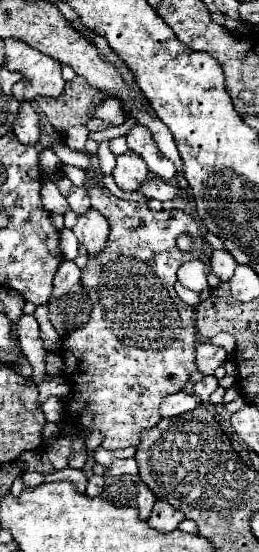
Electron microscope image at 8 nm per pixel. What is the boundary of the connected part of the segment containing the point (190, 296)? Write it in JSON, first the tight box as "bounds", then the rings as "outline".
{"bounds":[175,283,201,307],"outline":[[[177,283],[177,285],[175,285],[175,291],[177,291],[177,295],[179,295],[185,303],[189,303],[189,305],[193,305],[193,307],[201,303],[199,293],[197,293],[197,291],[191,291],[191,289],[185,289],[185,287],[181,287],[181,283]]]}

